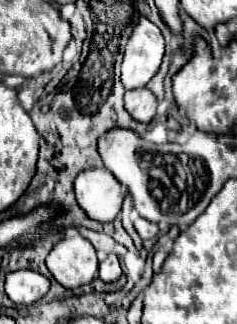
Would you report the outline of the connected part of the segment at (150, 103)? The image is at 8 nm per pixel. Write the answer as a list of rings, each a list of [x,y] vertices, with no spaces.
[[[146,87],[134,89],[134,91],[126,91],[124,103],[126,103],[126,111],[128,111],[136,121],[142,121],[142,123],[148,125],[148,123],[152,123],[152,119],[156,117],[158,101],[156,101],[156,97],[152,95],[152,91],[148,91]]]

